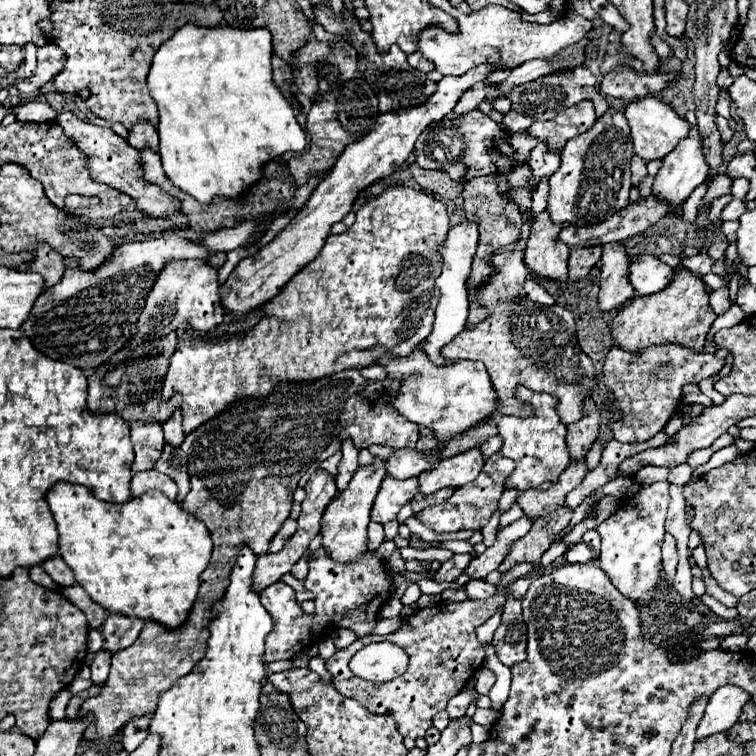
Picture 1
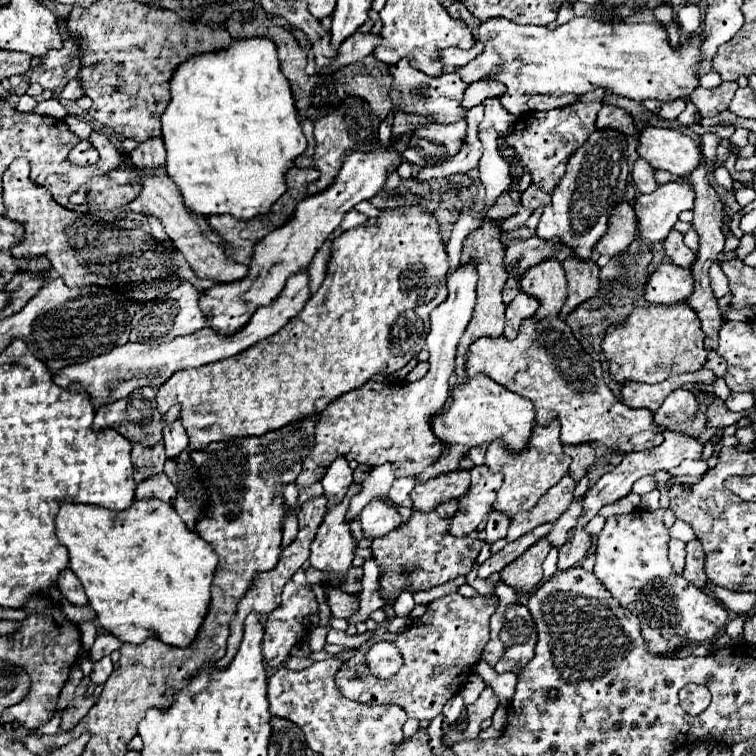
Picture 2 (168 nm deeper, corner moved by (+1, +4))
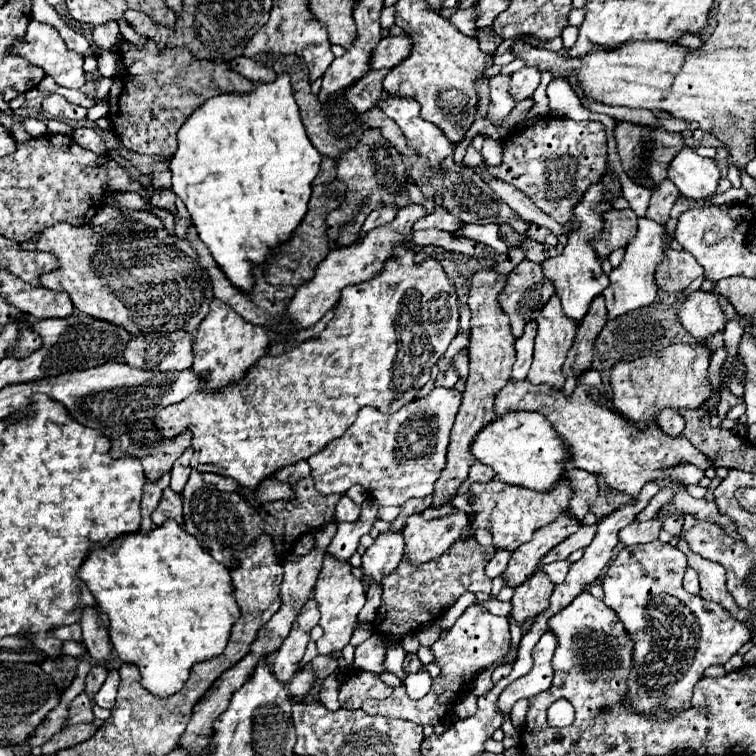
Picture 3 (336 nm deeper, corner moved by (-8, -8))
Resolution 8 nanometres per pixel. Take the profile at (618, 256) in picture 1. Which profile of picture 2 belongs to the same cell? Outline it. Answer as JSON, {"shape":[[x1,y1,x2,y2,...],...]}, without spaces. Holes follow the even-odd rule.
{"shape":[[628,202,614,208,608,224,608,232,596,244,596,250,606,256,620,256,636,238,636,214]]}

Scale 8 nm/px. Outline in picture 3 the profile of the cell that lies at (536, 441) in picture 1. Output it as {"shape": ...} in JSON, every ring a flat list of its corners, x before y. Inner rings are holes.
{"shape":[[491,480,487,484,471,484,469,488,469,504,471,504,471,530,465,534,465,538,473,536,473,530,487,528,493,536,493,546,497,550,517,550,521,544,529,542,533,532,551,524,559,514,567,510,567,504,571,500,571,488,569,480,561,480,555,484,549,492,535,492,521,486,503,484,499,480]]}

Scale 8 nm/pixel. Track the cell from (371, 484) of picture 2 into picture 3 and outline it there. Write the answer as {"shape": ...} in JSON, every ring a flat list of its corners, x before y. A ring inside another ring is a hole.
{"shape":[[365,500,361,508,361,518,357,522,337,524,337,534,333,536,327,554,339,562,347,562,357,550,361,536,373,528,373,522,377,520,377,512,379,512,379,504,375,500]]}

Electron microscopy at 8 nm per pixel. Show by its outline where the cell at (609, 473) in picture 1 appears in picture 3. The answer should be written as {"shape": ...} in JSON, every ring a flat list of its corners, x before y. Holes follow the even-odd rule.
{"shape":[[561,560,561,562,551,562,551,564,543,566,541,570,549,576,549,580,551,580,553,584,561,584,561,582,565,580,565,576,567,576,569,566,571,566,571,564,569,564,567,560]]}

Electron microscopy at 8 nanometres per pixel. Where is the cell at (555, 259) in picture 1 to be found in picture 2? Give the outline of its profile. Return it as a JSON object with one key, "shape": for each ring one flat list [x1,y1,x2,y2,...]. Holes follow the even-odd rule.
{"shape":[[550,258,542,260,542,264,534,264,534,268,522,276,520,288,538,298,540,308,536,310,536,318,556,316,566,300,566,276,562,262]]}

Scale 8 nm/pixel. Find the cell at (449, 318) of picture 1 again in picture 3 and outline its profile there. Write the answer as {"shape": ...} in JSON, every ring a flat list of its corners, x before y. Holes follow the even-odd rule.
{"shape":[[433,388,427,398,415,400,407,406,403,406,395,414,381,414,373,408,359,410,357,420,347,428,347,432,333,440,323,452,311,456,307,462,311,466,311,476,315,480,315,488,321,494,343,494,349,486,361,484,373,500,377,500,381,506,401,506,409,498,425,498,433,494,433,486,441,476,441,470,445,468,445,454,449,444,449,432,455,422,455,416,459,412,463,396,457,390,447,388]]}

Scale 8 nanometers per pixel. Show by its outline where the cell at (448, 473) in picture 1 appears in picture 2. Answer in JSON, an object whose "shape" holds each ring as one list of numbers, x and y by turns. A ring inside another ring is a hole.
{"shape":[[452,470,436,478,430,478,424,484,416,484,416,488,410,492,410,498,414,502,414,508,428,512,434,510,444,500,460,498,468,486,470,486,470,472]]}

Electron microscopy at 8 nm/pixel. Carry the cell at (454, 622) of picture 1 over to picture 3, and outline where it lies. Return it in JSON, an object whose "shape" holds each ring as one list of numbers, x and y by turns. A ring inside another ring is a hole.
{"shape":[[475,604,469,606,461,618,455,622,455,626,447,632,441,632,439,640,431,646,435,654,435,662,441,668,441,676,433,680,431,692,421,698,421,700,411,700,405,692,405,688,395,688,393,694,385,700,365,700,361,710,367,714,379,714,385,718,403,718,415,724,431,724,435,726,441,722,455,700,459,700,459,692,467,690,471,678,501,660,509,652,509,642,511,642,511,632,509,632,509,620,505,616,495,616,491,614,485,606]]}

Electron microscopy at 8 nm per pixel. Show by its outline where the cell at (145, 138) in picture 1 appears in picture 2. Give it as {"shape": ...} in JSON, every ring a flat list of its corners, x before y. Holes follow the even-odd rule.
{"shape":[[152,138,146,142,140,142,132,152,130,160,140,166,164,166,166,164,166,150,162,138]]}

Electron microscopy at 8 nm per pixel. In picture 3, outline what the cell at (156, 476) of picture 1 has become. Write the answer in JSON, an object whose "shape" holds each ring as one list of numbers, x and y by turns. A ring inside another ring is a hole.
{"shape":[[165,488,165,492,163,492,163,498,161,498,161,504,157,506,157,510,153,512,153,522,155,522,155,526,159,526,159,524,163,524,165,520,169,520,169,518,173,518,173,520,177,520,177,524,181,524,183,526,183,514,181,514,181,496,177,494,177,492,173,492,171,488]]}

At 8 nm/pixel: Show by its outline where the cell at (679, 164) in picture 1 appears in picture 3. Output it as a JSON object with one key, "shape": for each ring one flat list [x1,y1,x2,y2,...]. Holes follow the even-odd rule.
{"shape":[[639,218,639,230,635,234,635,240,631,240,631,244,627,246,623,262,617,268,613,268,613,272,609,274,611,284,603,292,607,318,615,318,625,312,649,306,655,300,657,286,653,282,653,274,655,274,657,264,663,260,663,250,667,246,667,242,663,240,663,232,665,232,663,224,657,224,649,218]]}

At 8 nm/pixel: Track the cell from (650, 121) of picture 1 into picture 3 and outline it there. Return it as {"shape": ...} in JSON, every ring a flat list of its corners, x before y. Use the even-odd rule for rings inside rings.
{"shape":[[683,148,669,166,669,180,675,182,683,196,693,200,711,196,719,186,719,178,715,160,703,158,691,148]]}

